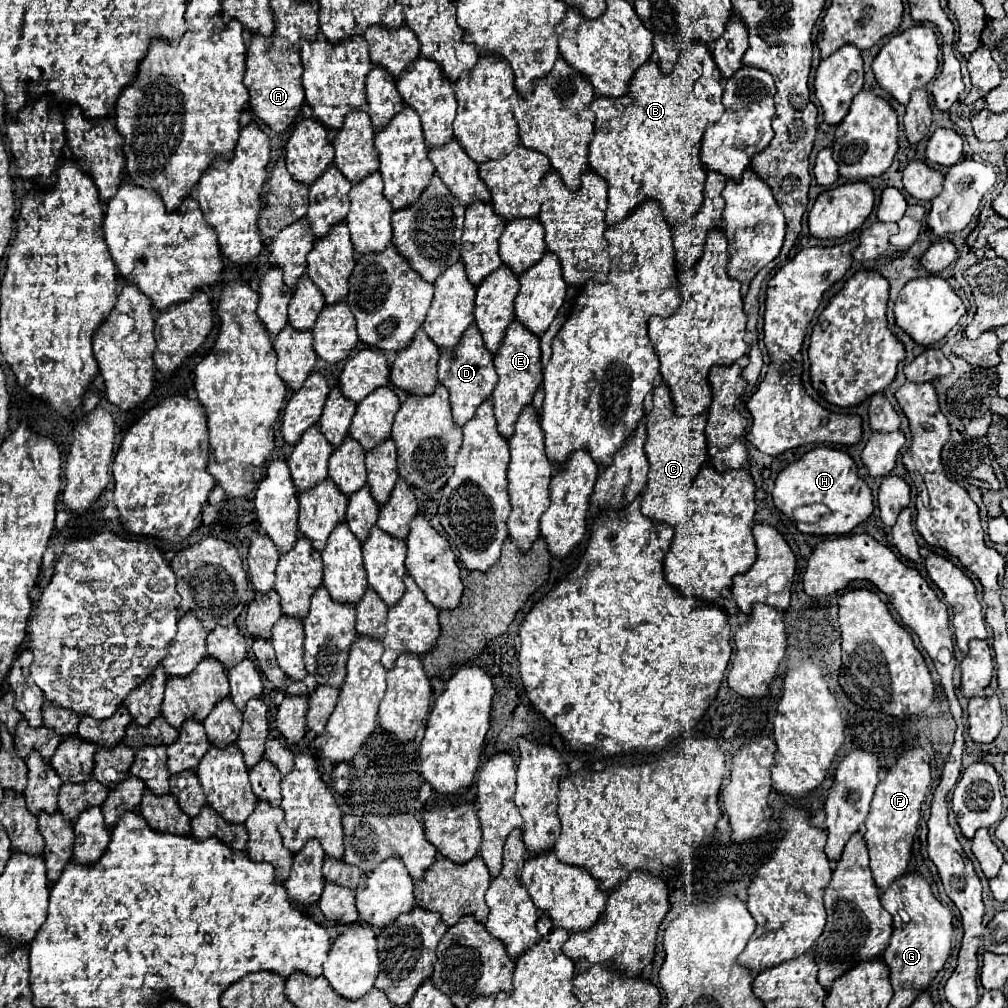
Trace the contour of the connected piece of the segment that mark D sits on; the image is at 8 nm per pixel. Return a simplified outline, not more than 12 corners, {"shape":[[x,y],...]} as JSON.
{"shape":[[475,324],[453,352],[441,352],[459,426],[491,396],[497,372]]}

